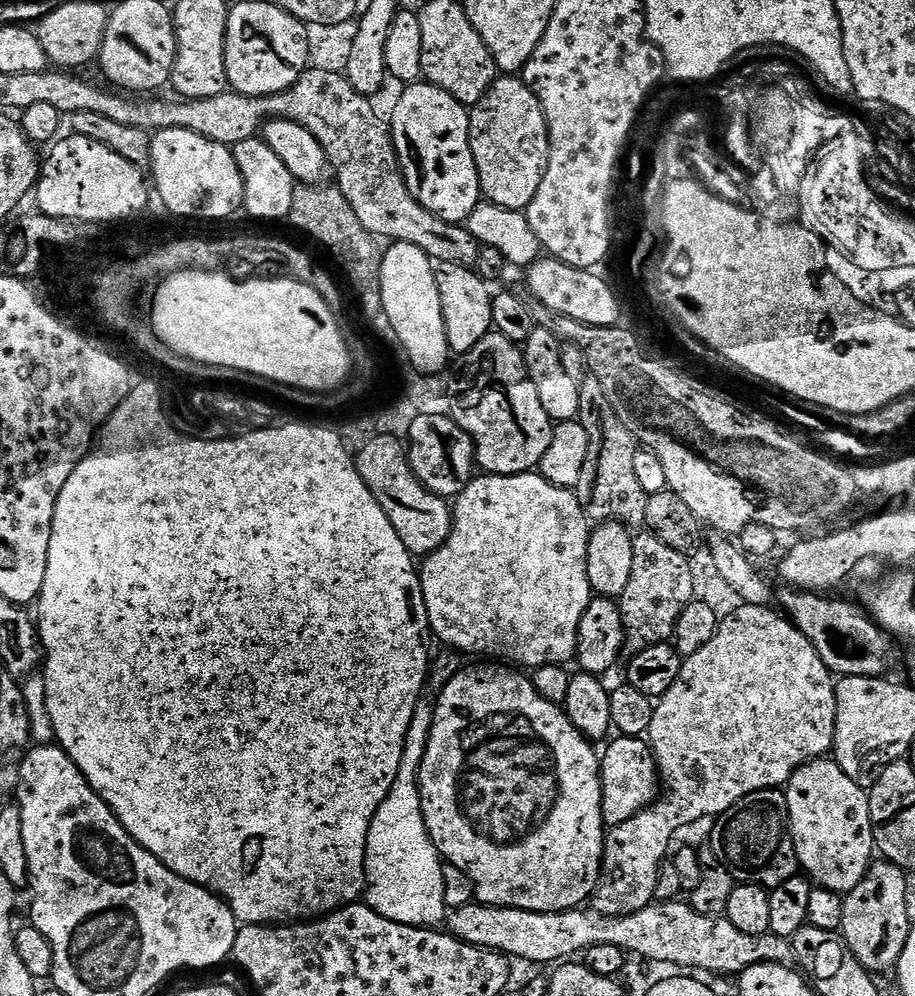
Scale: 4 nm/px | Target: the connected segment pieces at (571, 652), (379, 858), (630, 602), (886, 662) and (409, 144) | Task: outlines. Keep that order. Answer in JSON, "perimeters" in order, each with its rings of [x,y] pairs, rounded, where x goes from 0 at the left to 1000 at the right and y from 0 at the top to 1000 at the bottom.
{"perimeters":[[[[585,473],[572,474],[565,478],[540,478],[537,476],[521,477],[503,497],[497,499],[493,507],[494,531],[487,544],[479,553],[462,559],[458,567],[461,600],[466,604],[468,629],[473,640],[482,643],[482,648],[493,649],[504,657],[513,655],[516,661],[541,661],[546,665],[554,665],[560,669],[567,669],[573,673],[591,671],[598,667],[620,668],[630,658],[632,645],[632,629],[636,624],[636,616],[649,601],[649,595],[643,579],[643,540],[645,537],[645,523],[639,518],[636,508],[632,504],[628,493],[623,490],[611,490],[601,485],[595,478]]],[[[471,706],[455,708],[439,753],[439,769],[435,769],[435,781],[431,781],[426,797],[422,797],[404,825],[398,862],[397,903],[402,911],[431,926],[450,928],[454,932],[481,930],[487,924],[483,860],[466,833],[459,804],[459,770],[472,732],[472,713]]],[[[699,532],[694,535],[691,539],[691,547],[693,548],[693,568],[689,572],[689,584],[684,584],[684,592],[680,592],[680,596],[675,599],[675,605],[678,607],[678,615],[680,616],[680,629],[682,630],[682,650],[687,656],[701,655],[706,653],[710,649],[716,647],[723,647],[733,644],[739,637],[739,626],[741,620],[745,616],[745,612],[750,612],[750,608],[755,606],[758,599],[762,597],[761,594],[761,578],[756,575],[756,566],[751,557],[741,552],[733,551],[732,548],[728,548],[728,544],[723,544],[723,540],[719,540],[715,535],[707,532]]],[[[857,588],[854,591],[854,594],[852,591],[850,594],[850,606],[854,606],[851,609],[856,617],[860,618],[867,629],[885,644],[890,653],[894,653],[894,661],[903,665],[910,680],[960,679],[966,681],[972,678],[970,674],[979,663],[979,655],[981,656],[980,644],[976,643],[969,635],[965,635],[939,605],[930,606],[927,602],[913,602],[913,597],[909,596],[884,594],[864,588]]],[[[467,82],[447,84],[440,91],[428,108],[426,128],[446,190],[470,215],[493,225],[507,225],[527,203],[518,155],[511,150],[513,109]]]]}

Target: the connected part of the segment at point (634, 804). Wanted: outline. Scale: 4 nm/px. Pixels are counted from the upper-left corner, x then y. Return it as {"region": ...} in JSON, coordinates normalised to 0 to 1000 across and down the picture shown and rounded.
{"region":[[[674,738],[672,742],[663,744],[664,752],[656,759],[658,821],[664,831],[674,831],[680,825],[693,821],[693,817],[697,817],[703,811],[717,806],[723,791],[721,777],[717,773],[717,762],[713,759],[707,742],[679,738]]]}

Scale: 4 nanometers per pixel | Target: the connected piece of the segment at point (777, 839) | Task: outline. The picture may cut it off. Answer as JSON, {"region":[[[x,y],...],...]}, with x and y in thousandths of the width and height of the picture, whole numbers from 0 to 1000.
{"region":[[[834,791],[811,801],[798,813],[781,820],[776,854],[792,867],[810,888],[831,888],[846,893],[868,879],[872,868],[866,854],[866,832],[861,829],[861,800],[856,794]]]}

